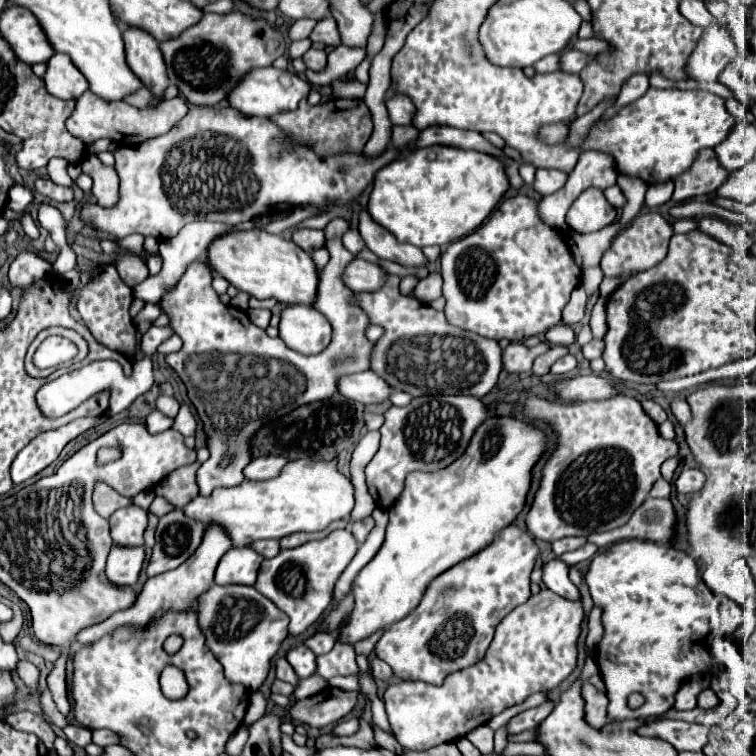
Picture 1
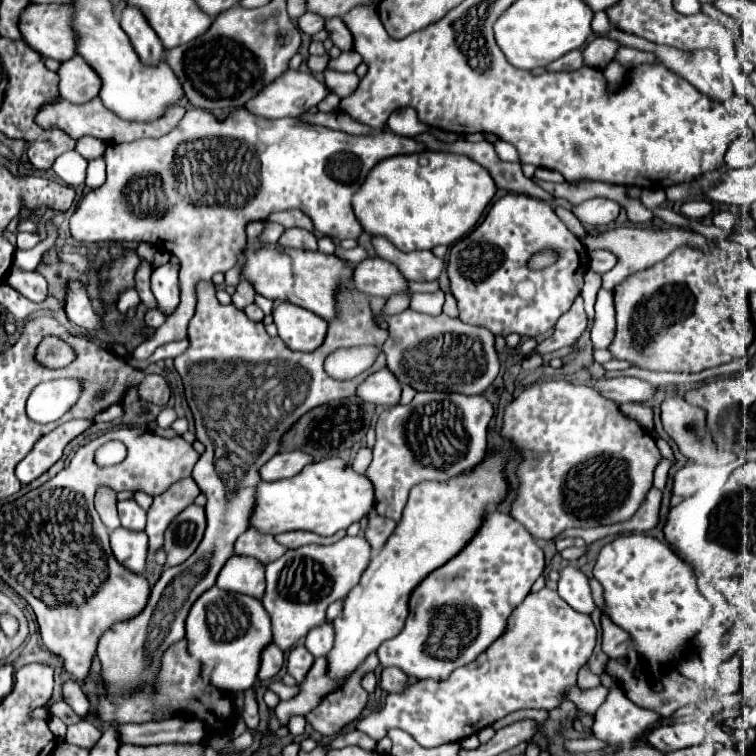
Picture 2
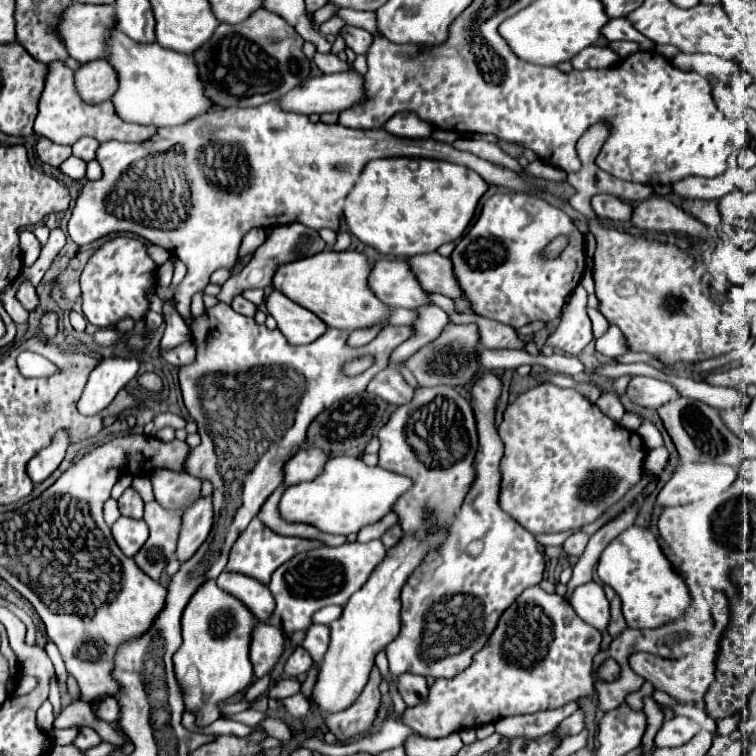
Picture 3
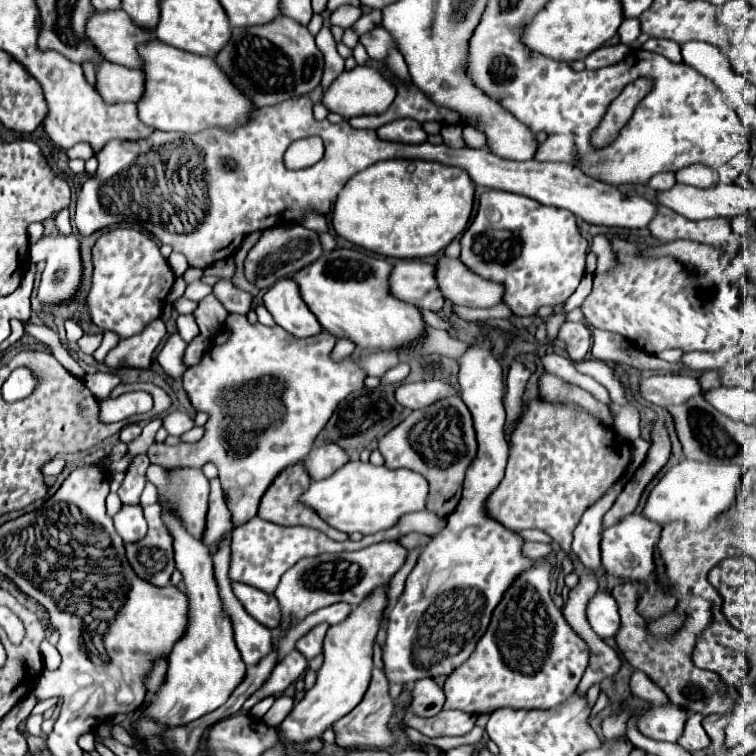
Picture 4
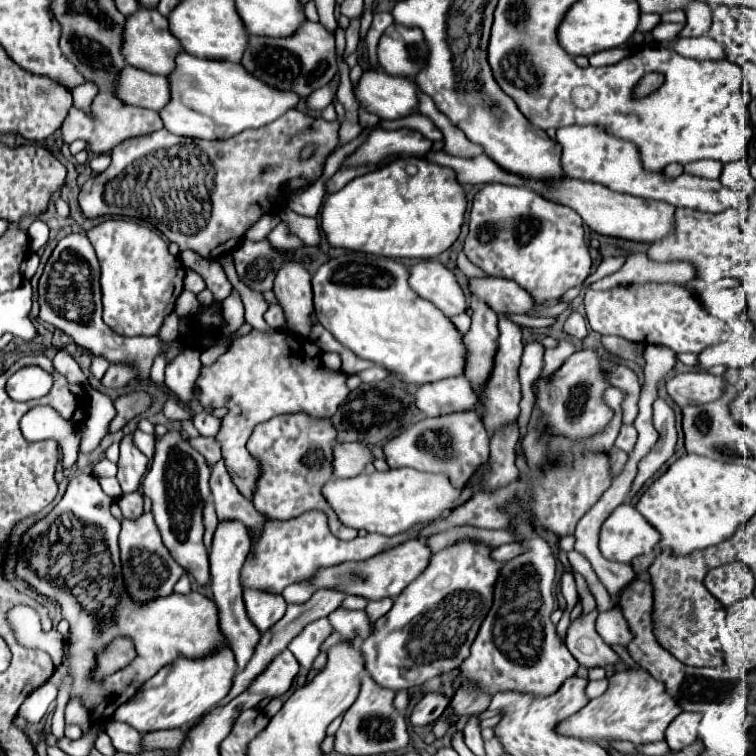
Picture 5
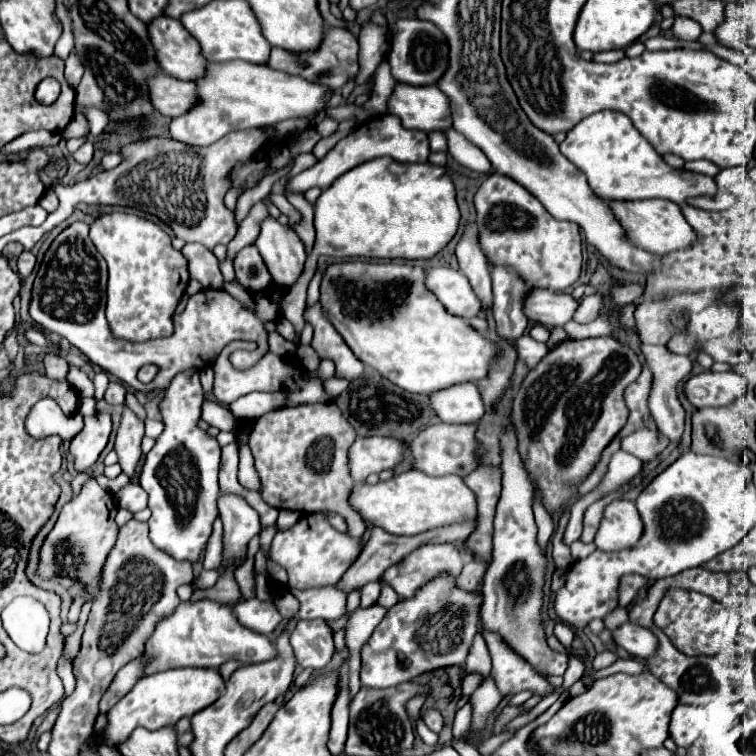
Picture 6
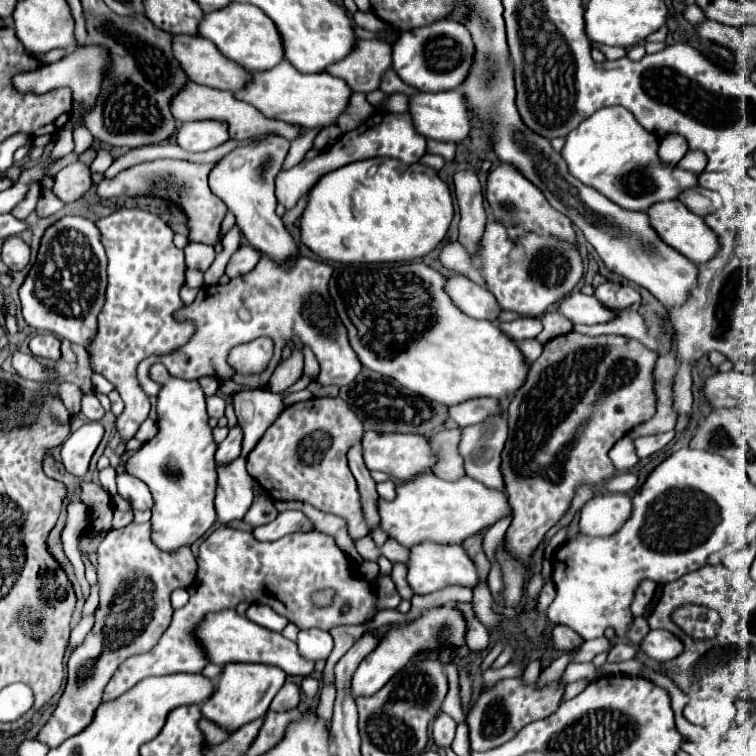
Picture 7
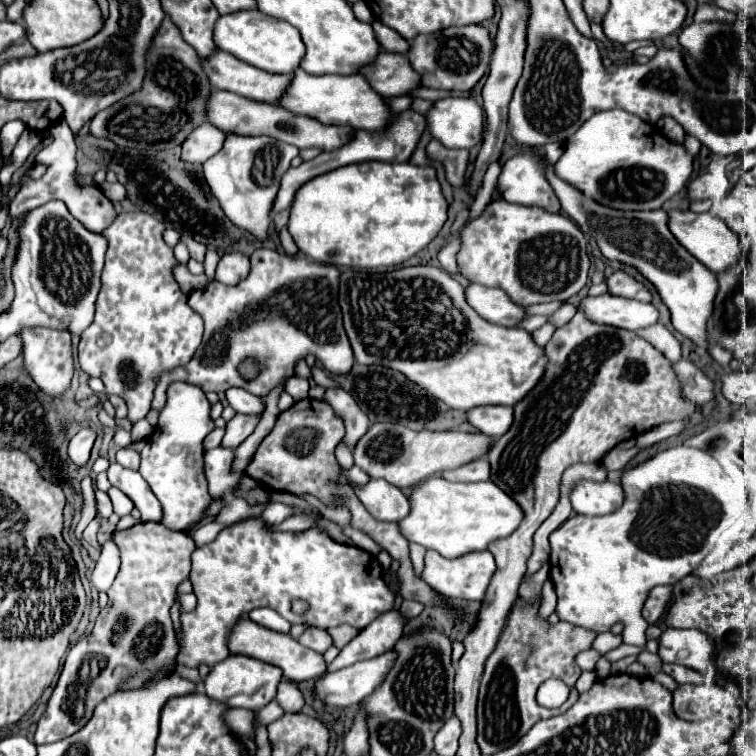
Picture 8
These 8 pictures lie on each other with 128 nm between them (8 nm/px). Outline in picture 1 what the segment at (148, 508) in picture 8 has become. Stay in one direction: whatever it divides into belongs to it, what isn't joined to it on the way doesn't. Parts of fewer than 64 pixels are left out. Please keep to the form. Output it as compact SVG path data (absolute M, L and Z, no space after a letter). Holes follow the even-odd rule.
M114 548L106 564L106 578L114 586L134 586L144 564L144 548Z

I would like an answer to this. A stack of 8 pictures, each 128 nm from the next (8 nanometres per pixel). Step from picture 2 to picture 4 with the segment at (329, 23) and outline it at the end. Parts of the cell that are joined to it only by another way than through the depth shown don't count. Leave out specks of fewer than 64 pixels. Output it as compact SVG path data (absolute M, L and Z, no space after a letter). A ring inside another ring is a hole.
M382 26L362 34L358 38L358 42L364 46L366 54L376 60L376 62L384 62L386 60L386 54L388 54L388 48L394 48L394 42L392 42L392 36L388 36L388 32L384 32Z

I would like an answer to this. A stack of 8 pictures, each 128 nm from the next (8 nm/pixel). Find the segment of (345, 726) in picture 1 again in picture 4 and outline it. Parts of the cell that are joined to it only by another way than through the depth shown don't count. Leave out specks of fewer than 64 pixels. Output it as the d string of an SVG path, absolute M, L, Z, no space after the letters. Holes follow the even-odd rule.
M536 560L496 606L476 652L446 678L444 710L462 710L474 716L500 708L546 710L572 696L588 666L590 648L554 606L548 590L550 564Z

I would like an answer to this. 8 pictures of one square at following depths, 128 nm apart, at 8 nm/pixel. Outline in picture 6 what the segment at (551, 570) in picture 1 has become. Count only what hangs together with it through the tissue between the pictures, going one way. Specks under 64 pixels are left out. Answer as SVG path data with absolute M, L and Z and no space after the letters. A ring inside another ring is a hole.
M624 622L616 630L612 630L612 638L618 646L638 658L648 658L656 650L656 636L650 630L632 622Z

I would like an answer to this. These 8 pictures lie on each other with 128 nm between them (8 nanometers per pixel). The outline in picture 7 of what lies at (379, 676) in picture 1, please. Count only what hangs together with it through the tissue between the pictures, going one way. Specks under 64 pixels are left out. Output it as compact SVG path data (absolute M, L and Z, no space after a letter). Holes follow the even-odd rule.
M438 714L432 724L432 736L436 746L440 748L450 746L454 740L454 730L456 730L456 722L448 714Z

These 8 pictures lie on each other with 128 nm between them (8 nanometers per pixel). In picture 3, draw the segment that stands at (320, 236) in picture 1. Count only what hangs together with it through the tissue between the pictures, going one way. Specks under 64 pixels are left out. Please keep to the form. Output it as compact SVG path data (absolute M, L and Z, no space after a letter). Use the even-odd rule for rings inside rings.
M286 224L286 226L278 226L272 230L272 234L266 238L266 242L256 250L254 258L250 260L250 264L236 276L232 276L230 280L226 280L226 284L222 286L222 292L218 294L218 298L222 302L232 302L236 298L236 294L248 290L248 288L268 288L270 286L270 280L276 272L278 266L286 264L286 262L292 262L292 260L298 260L298 258L306 258L306 256L312 256L314 252L320 252L324 250L326 244L324 240L320 238L320 234L304 224Z

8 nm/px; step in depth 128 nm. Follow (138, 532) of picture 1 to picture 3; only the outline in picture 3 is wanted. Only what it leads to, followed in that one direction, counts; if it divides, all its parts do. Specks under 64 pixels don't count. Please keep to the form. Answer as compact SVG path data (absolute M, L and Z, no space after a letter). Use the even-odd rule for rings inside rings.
M128 488L120 498L118 498L118 508L122 516L134 518L134 520L142 520L144 514L144 502L138 496L138 492L134 492L132 488Z

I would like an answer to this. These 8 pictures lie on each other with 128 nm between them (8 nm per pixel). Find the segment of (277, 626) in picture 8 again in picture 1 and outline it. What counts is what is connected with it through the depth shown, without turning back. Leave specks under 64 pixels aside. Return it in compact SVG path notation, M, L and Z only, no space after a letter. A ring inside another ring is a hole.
M230 548L218 562L214 582L222 586L224 584L252 586L258 576L258 568L262 560L264 558L252 548Z

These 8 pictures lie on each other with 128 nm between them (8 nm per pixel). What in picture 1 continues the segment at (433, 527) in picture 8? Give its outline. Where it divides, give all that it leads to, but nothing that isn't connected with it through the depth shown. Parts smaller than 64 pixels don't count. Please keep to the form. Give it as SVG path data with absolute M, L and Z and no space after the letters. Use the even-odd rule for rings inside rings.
M292 460L282 472L264 482L248 482L234 488L216 488L210 496L196 496L182 510L188 518L204 524L204 530L210 526L220 526L228 532L232 548L250 546L262 538L284 538L294 532L316 532L326 528L334 520L350 516L354 508L354 488L352 482L342 476L336 468L336 460L318 462L318 460Z

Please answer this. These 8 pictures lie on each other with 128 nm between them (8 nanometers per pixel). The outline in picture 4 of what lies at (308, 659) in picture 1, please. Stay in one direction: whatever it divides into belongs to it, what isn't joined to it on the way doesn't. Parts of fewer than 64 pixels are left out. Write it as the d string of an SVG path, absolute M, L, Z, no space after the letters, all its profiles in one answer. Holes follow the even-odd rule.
M298 650L290 652L280 664L276 664L276 668L272 670L272 676L264 682L264 686L244 702L244 708L252 708L256 702L260 702L270 694L284 692L300 674L304 674L306 668L308 668L308 660L300 656Z

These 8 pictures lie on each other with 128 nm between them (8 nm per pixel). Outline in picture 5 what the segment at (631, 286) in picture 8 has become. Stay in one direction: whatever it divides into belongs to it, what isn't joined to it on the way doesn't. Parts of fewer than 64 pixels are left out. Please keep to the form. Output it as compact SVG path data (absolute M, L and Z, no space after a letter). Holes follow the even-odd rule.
M572 312L568 316L568 320L564 322L564 332L576 340L576 342L582 342L586 336L588 336L588 328L586 328L586 320L584 316L580 316L578 312Z

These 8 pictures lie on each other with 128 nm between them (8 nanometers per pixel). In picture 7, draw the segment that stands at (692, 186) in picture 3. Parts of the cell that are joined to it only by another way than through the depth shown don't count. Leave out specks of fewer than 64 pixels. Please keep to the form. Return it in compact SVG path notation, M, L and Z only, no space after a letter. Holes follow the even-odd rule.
M686 152L686 156L678 162L678 166L680 166L682 170L700 174L700 172L704 172L704 168L706 168L706 156L704 156L702 152Z

